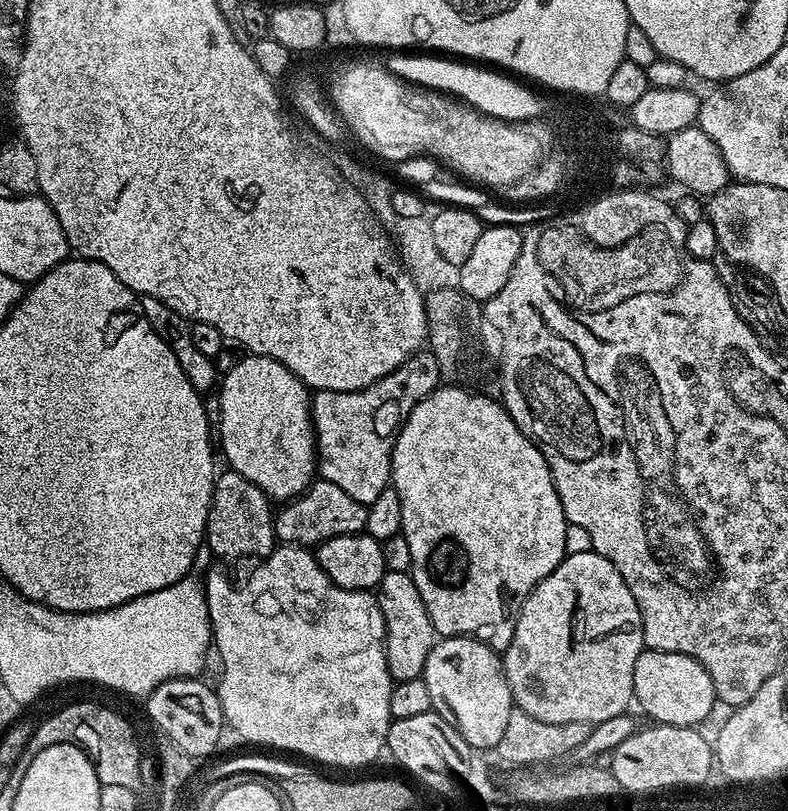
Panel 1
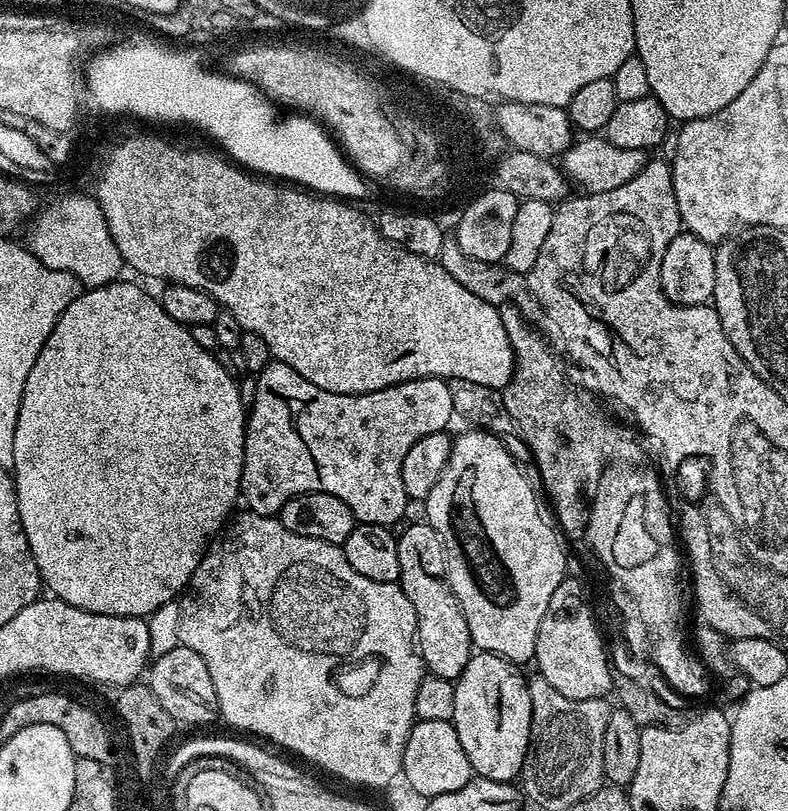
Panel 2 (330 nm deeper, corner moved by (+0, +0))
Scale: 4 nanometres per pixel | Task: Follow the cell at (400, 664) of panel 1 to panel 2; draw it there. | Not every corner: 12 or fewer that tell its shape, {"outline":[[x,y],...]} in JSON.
{"outline":[[427,522],[399,533],[398,583],[414,606],[431,675],[454,682],[474,645],[452,587],[420,553],[440,548]]}

